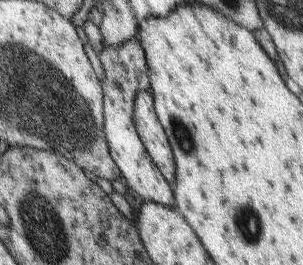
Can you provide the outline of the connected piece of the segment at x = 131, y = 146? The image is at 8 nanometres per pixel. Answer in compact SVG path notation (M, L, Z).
M136 36L118 45L105 45L103 42L103 48L98 52L98 59L103 69L103 76L99 81L100 86L104 88L105 140L108 143L108 153L119 167L123 175L122 182L127 189L133 190L145 201L173 207L176 202L173 200L173 192L139 140L132 119L136 92L149 92L144 58L145 54Z

